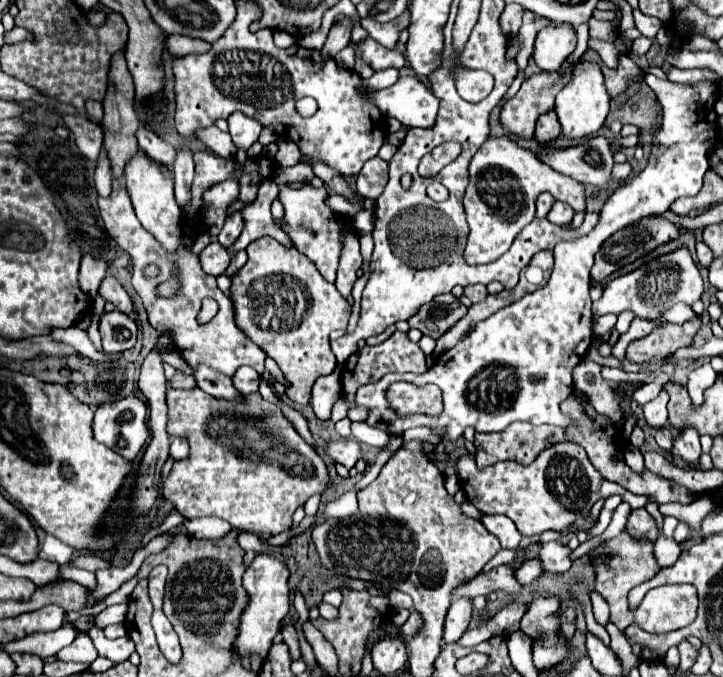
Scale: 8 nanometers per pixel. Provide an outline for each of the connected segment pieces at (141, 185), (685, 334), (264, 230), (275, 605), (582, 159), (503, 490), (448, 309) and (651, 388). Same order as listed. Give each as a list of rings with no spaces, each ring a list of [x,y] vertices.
[[[141,148],[137,154],[125,164],[125,184],[131,194],[135,214],[139,222],[149,230],[167,250],[177,248],[177,240],[181,234],[181,208],[177,206],[175,194],[173,194],[173,178],[163,174],[163,164],[151,160]]]
[[[689,320],[685,324],[665,324],[653,330],[649,336],[639,338],[627,346],[625,358],[631,362],[647,362],[651,358],[665,358],[675,350],[689,346],[697,334],[701,320]]]
[[[269,180],[267,184],[263,184],[263,190],[258,190],[255,202],[241,208],[245,228],[243,228],[241,238],[237,240],[237,250],[247,248],[253,240],[257,240],[261,236],[273,236],[281,244],[293,246],[291,240],[287,238],[287,234],[275,226],[273,216],[271,216],[271,202],[278,197],[278,193],[279,186],[273,180]]]
[[[257,554],[247,572],[243,574],[243,586],[249,594],[249,604],[243,612],[241,630],[235,642],[235,652],[239,658],[249,654],[261,654],[263,658],[267,658],[271,640],[279,632],[279,624],[289,610],[289,586],[287,586],[289,576],[291,574],[287,564],[269,554]]]
[[[595,136],[569,148],[549,148],[539,154],[539,160],[549,164],[559,174],[577,178],[579,182],[611,190],[619,188],[619,182],[611,178],[613,158],[605,136]]]
[[[559,442],[545,448],[529,466],[519,462],[497,462],[477,468],[475,454],[461,454],[457,460],[461,490],[465,498],[483,514],[503,514],[511,518],[521,536],[535,536],[545,530],[565,530],[577,518],[587,518],[591,506],[599,498],[621,494],[629,502],[623,486],[605,480],[585,450],[573,442]]]
[[[429,302],[425,304],[411,320],[411,328],[419,328],[423,334],[431,338],[441,338],[455,322],[459,322],[467,314],[467,306],[463,302],[453,302],[453,304],[437,304]]]
[[[665,372],[659,374],[653,381],[648,384],[644,384],[634,391],[631,395],[622,395],[621,402],[629,399],[637,401],[638,403],[644,405],[647,402],[656,398],[663,386],[672,380],[672,377]]]

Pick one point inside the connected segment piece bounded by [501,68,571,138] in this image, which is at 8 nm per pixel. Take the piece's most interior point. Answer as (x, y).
(536, 96)

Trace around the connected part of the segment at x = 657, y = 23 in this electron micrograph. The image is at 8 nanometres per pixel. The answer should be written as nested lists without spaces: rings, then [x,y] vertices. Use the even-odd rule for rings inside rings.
[[[633,10],[633,18],[635,18],[637,30],[639,30],[643,36],[655,38],[657,30],[661,28],[661,20],[659,20],[659,18],[649,18],[649,16],[645,16],[645,14],[639,12],[639,10]]]

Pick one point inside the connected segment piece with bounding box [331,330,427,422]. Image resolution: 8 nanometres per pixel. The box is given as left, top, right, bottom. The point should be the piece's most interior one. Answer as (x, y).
(397, 354)

